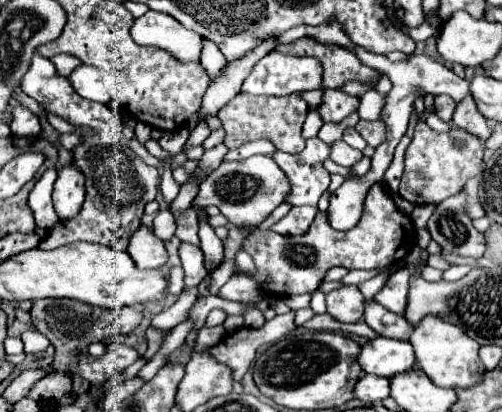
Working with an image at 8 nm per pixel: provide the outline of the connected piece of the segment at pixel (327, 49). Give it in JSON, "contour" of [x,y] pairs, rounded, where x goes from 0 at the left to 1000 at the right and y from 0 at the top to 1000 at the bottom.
{"contour":[[[624,90],[592,95],[584,109],[560,109],[552,124],[572,133],[624,133],[643,153],[643,211],[675,216],[691,197],[715,197],[747,216],[759,177],[727,163],[691,114],[635,104]]]}

